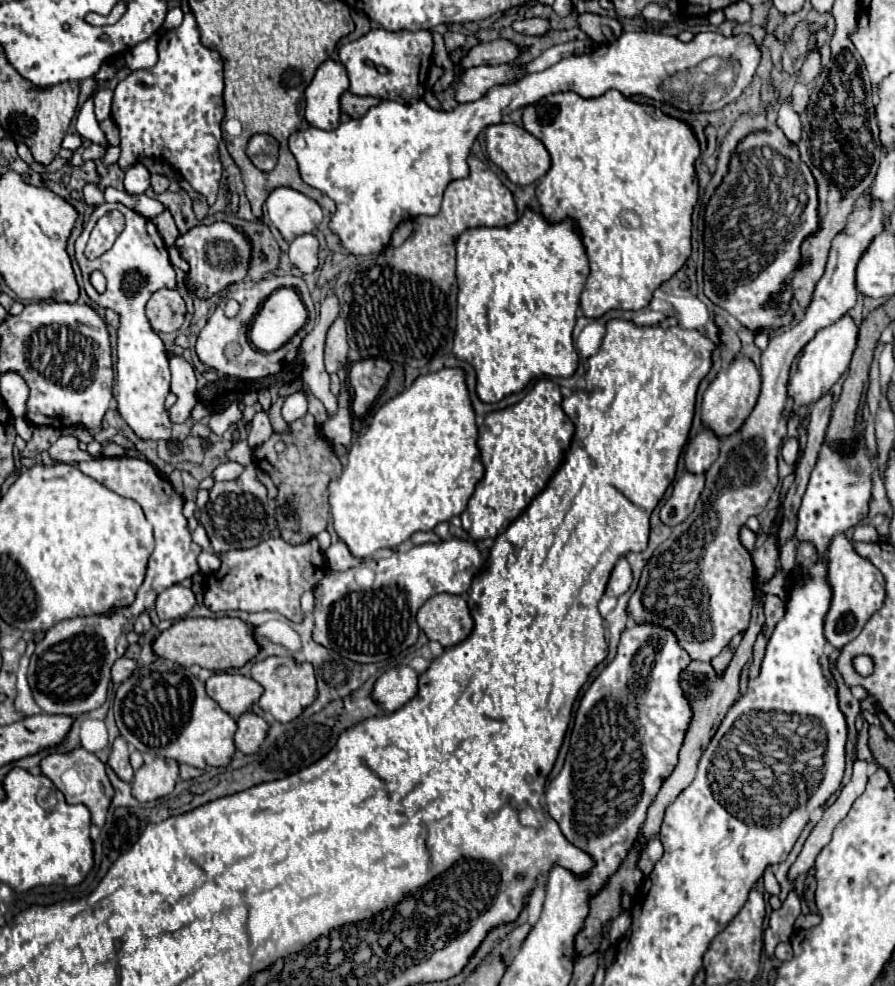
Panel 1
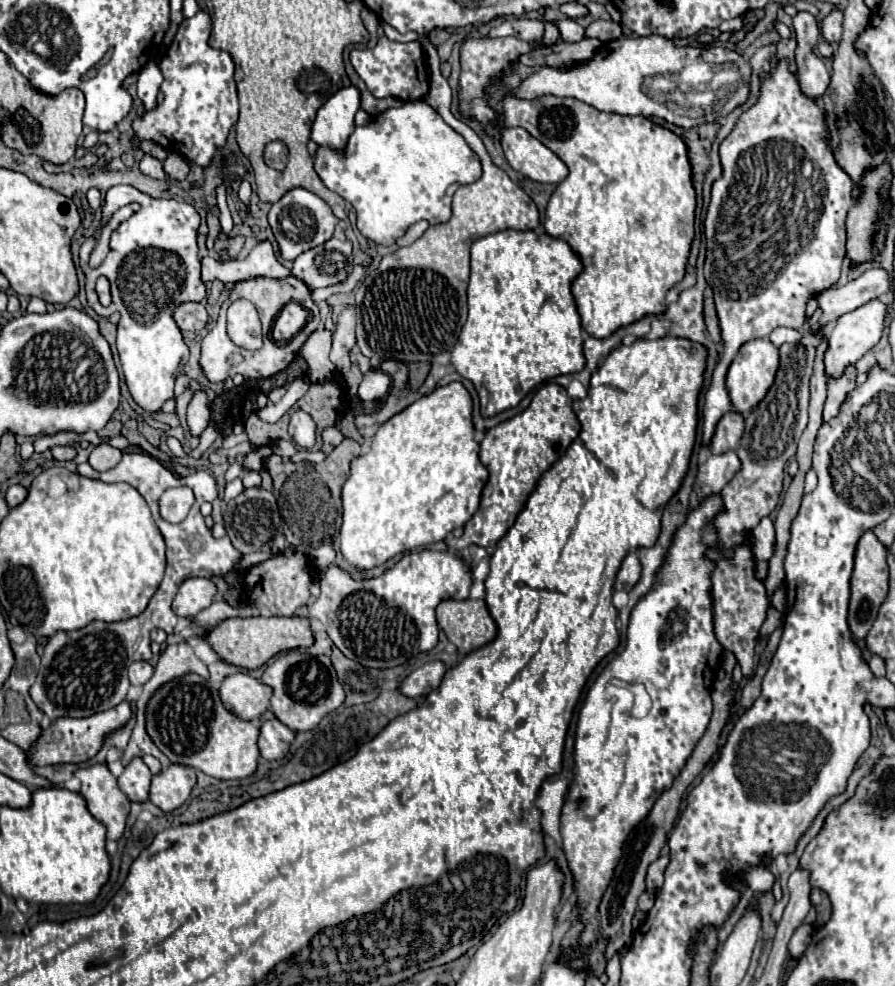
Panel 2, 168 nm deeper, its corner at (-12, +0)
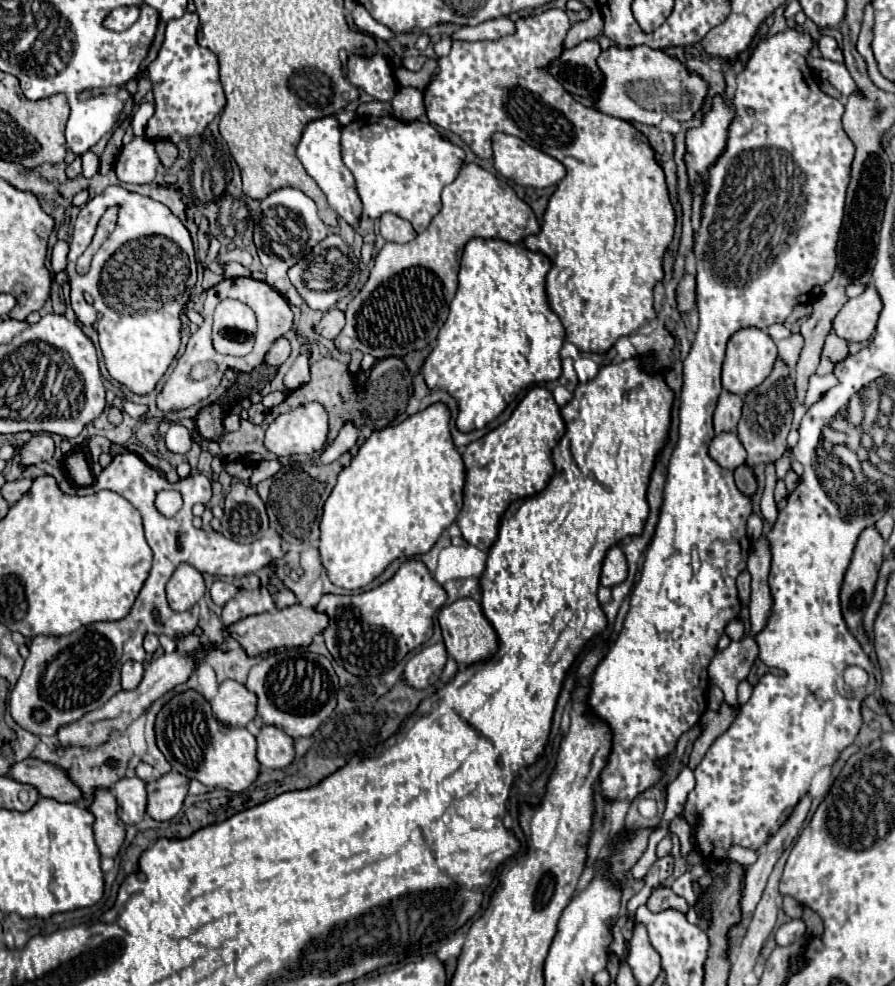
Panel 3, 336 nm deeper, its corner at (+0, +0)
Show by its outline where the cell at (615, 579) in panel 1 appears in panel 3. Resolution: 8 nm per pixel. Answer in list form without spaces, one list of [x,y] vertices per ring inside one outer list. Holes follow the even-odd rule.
[[[613,546],[603,562],[601,570],[601,586],[613,588],[621,584],[627,578],[627,564],[625,564],[625,554],[621,552],[621,546]]]

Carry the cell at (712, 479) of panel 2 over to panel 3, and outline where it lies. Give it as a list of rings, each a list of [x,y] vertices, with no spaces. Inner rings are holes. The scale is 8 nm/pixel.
[[[727,432],[727,434],[719,434],[713,438],[713,442],[709,446],[709,456],[713,456],[713,460],[717,460],[717,464],[721,464],[723,468],[735,470],[737,466],[741,466],[745,462],[747,452],[741,446],[737,434]]]

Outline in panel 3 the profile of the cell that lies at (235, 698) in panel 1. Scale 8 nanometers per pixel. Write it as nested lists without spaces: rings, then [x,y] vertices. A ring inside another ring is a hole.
[[[235,680],[219,684],[219,692],[211,698],[211,710],[225,726],[247,726],[255,718],[257,696]]]

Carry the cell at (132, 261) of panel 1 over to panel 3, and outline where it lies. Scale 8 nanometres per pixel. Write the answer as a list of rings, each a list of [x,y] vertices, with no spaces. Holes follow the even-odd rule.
[[[109,186],[105,188],[103,194],[97,194],[95,198],[91,198],[89,204],[85,204],[79,214],[91,214],[93,210],[105,210],[103,206],[97,206],[97,202],[107,202],[109,206],[113,204],[121,206],[117,228],[97,250],[91,262],[91,270],[85,276],[79,276],[75,272],[75,258],[81,254],[81,246],[77,242],[79,228],[73,230],[73,244],[71,244],[73,248],[67,256],[67,268],[65,268],[69,276],[69,284],[71,284],[71,302],[81,302],[81,290],[87,290],[93,296],[95,300],[93,308],[101,314],[101,320],[97,322],[99,346],[101,346],[103,360],[105,360],[105,366],[111,378],[127,386],[133,394],[147,396],[149,392],[155,390],[157,382],[167,372],[167,368],[171,366],[173,358],[179,352],[179,344],[181,344],[179,314],[185,308],[189,294],[195,286],[195,278],[197,278],[193,240],[185,224],[165,204],[151,200],[147,196],[141,196],[137,192],[129,192],[121,186]]]

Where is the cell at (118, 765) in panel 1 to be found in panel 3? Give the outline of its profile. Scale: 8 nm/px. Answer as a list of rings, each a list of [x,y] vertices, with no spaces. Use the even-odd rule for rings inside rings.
[[[125,776],[113,786],[117,814],[125,824],[137,824],[145,814],[145,782],[137,776]]]

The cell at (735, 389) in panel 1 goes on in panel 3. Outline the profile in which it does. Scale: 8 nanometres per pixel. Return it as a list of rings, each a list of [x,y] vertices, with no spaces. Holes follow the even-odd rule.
[[[743,328],[735,332],[727,344],[727,356],[723,362],[723,388],[743,398],[771,374],[775,358],[777,358],[777,346],[767,332],[759,328]]]

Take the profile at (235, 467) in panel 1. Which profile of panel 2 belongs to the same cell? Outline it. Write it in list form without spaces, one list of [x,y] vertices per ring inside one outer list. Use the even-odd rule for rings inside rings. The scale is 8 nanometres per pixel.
[[[235,478],[233,482],[229,482],[229,484],[225,486],[225,496],[223,496],[223,500],[225,500],[225,502],[229,502],[229,500],[233,500],[235,496],[239,496],[241,492],[243,492],[241,478]]]

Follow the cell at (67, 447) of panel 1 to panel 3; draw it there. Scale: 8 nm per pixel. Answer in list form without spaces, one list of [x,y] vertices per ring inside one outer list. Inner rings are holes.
[[[37,434],[29,442],[25,442],[21,450],[21,458],[25,466],[31,466],[39,462],[49,462],[53,458],[53,452],[55,452],[53,438],[49,434]]]

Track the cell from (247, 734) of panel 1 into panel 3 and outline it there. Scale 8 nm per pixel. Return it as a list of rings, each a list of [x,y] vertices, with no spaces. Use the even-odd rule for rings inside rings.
[[[263,726],[257,734],[257,760],[263,768],[285,768],[293,760],[293,738],[277,726]]]

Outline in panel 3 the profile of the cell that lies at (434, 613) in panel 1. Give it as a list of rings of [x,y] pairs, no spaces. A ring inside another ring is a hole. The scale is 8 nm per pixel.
[[[461,598],[449,606],[443,606],[439,610],[437,620],[441,626],[441,634],[443,634],[447,652],[457,664],[467,666],[473,662],[481,662],[481,660],[491,658],[497,652],[497,634],[495,634],[493,626],[489,624],[489,620],[485,618],[481,604],[475,602],[473,598]]]

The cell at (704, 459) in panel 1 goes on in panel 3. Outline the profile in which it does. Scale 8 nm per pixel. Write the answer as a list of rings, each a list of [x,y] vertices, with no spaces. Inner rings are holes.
[[[727,390],[721,392],[717,408],[715,408],[715,416],[713,416],[713,426],[715,426],[715,434],[723,434],[723,432],[733,432],[739,418],[741,418],[741,398],[737,394],[731,394]]]

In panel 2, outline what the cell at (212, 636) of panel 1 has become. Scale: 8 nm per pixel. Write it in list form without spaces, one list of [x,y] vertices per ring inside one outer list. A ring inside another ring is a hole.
[[[303,614],[289,616],[289,618],[279,618],[279,616],[229,618],[229,620],[223,620],[221,624],[217,624],[213,630],[209,630],[209,636],[205,640],[213,646],[213,650],[225,662],[241,666],[241,668],[259,668],[277,652],[293,650],[293,648],[301,648],[301,646],[311,646],[315,642],[309,618]]]

